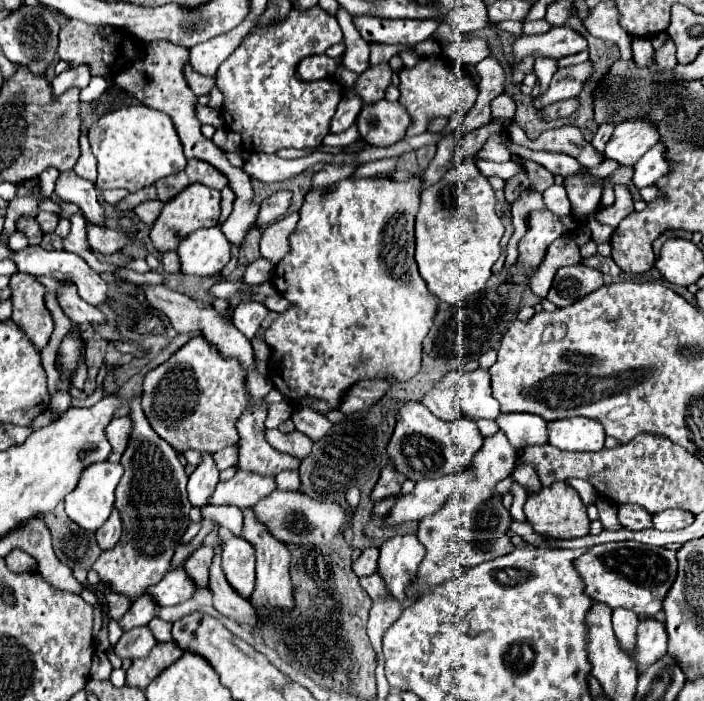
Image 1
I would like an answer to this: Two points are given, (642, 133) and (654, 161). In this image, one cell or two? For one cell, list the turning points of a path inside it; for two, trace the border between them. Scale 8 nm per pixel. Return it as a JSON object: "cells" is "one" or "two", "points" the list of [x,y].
{"cells":"two","points":[[633,166],[638,160],[642,159],[642,156],[650,148],[653,148],[660,141]]}

